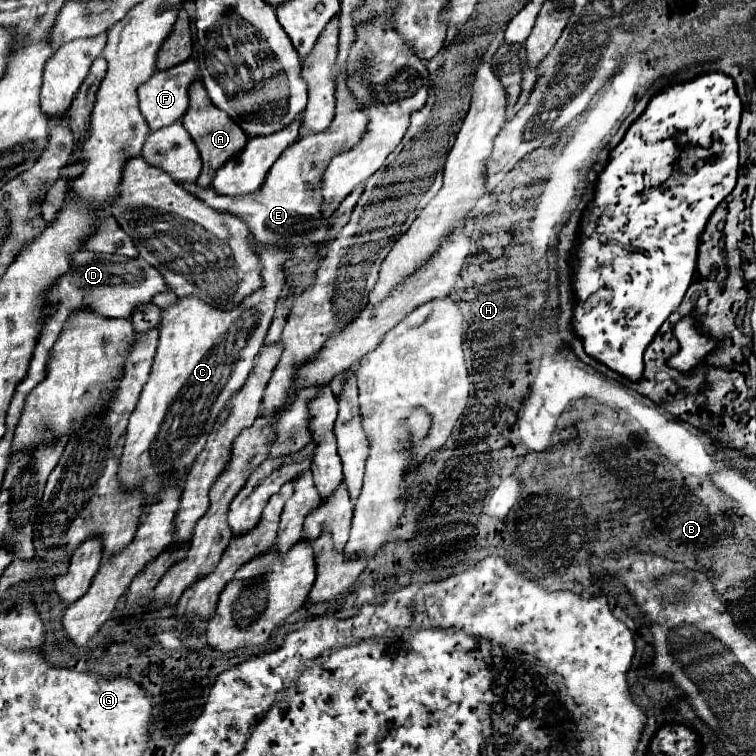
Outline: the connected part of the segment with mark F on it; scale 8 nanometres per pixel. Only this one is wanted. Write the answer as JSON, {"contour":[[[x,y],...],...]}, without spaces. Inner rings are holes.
{"contour":[[[188,58],[186,62],[182,62],[174,68],[168,68],[164,72],[156,72],[148,82],[144,82],[138,88],[140,110],[142,110],[142,116],[146,118],[150,130],[158,130],[158,128],[168,126],[168,124],[176,122],[178,118],[182,118],[182,114],[188,110],[188,100],[190,100],[188,88],[192,86],[196,76],[198,76],[198,64],[196,64],[196,60]]]}

